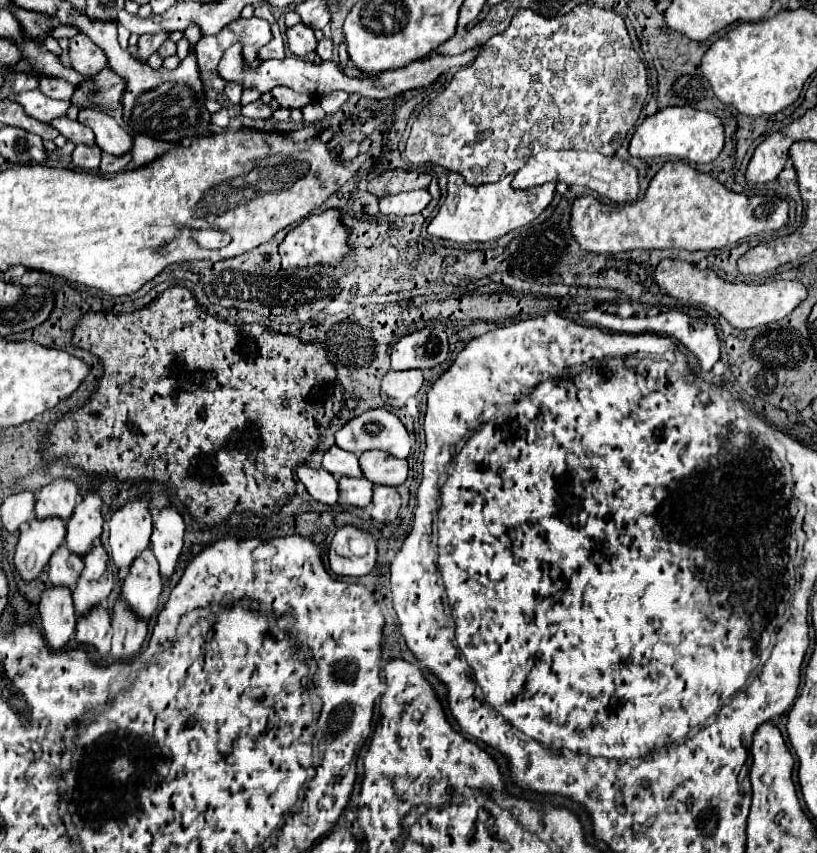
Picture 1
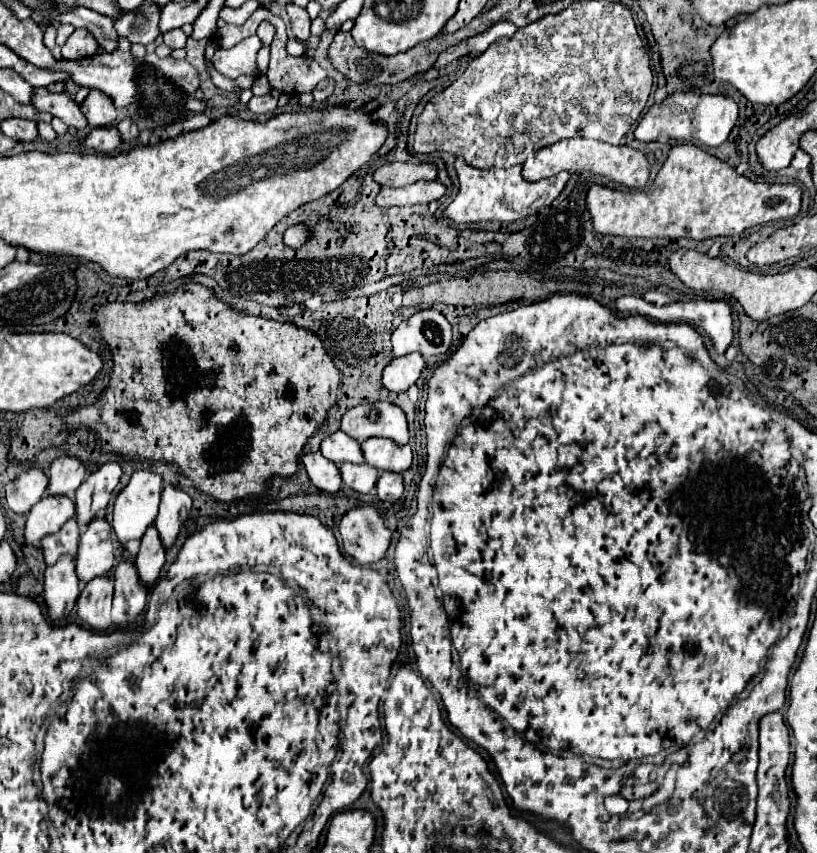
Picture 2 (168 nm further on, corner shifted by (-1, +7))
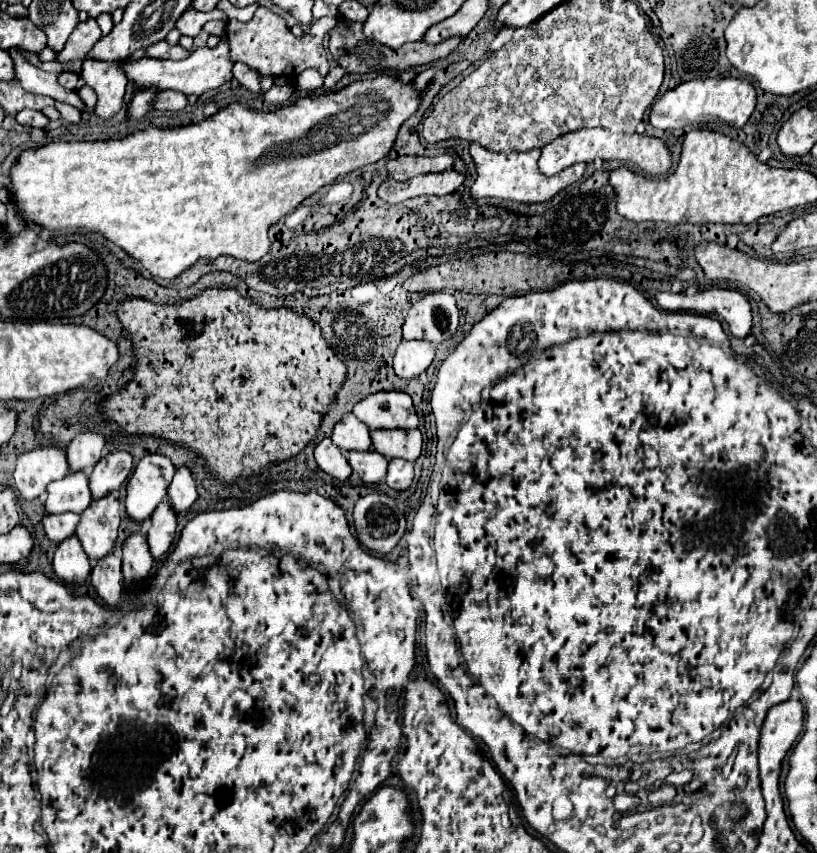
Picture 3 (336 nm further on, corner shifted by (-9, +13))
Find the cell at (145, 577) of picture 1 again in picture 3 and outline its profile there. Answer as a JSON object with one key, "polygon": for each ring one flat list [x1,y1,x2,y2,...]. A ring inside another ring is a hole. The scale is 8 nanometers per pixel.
{"polygon":[[168,500,160,502,158,508,152,512,152,526,148,530,148,544,154,558,160,558,170,550,176,536,176,526,178,518,170,502]]}

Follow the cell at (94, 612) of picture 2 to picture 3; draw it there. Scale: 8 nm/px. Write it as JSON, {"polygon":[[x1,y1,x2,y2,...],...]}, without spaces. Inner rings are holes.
{"polygon":[[110,552,104,556,104,560,98,560,92,568,90,580,98,592,98,596,114,608,120,602,122,596,122,570,120,570,120,556,116,552]]}

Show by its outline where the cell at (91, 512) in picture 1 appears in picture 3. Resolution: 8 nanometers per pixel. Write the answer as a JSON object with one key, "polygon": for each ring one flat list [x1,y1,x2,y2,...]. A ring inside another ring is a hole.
{"polygon":[[110,452,106,454,90,474,92,498,98,500,108,492,114,492,122,486,132,470,132,456,128,452]]}

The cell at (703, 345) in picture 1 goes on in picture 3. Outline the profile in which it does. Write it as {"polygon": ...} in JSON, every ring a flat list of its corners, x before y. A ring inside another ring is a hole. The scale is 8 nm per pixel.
{"polygon":[[712,288,706,292,698,292,694,296,674,294,674,292,658,292,656,302,662,310,670,312,696,312,714,316,728,324,732,336,746,338,752,330,752,308,746,296,736,290]]}

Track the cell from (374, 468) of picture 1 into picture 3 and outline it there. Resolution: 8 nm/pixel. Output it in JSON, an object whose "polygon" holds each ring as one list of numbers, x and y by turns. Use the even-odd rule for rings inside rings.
{"polygon":[[372,430,372,448,386,458,404,458,414,462,422,452,420,430]]}

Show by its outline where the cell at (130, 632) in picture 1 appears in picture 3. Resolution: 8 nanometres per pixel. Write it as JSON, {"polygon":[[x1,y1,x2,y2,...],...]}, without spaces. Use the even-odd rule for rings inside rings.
{"polygon":[[140,532,130,534,122,546,122,572,126,582,138,582,148,576,152,568,152,554,148,550,146,536]]}

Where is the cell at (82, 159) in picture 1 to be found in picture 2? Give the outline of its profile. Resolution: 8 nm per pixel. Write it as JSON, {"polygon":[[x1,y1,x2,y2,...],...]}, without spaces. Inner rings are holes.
{"polygon":[[112,126,112,130,92,130,84,140,82,146,86,150,94,150,94,152,102,152,102,154,112,154,118,146,120,146,120,136,116,126]]}

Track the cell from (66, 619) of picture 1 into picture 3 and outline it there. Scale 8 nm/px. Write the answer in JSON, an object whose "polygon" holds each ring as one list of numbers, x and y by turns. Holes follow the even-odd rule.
{"polygon":[[76,536,62,540,54,552,54,572,62,580,84,582,90,576,90,560]]}

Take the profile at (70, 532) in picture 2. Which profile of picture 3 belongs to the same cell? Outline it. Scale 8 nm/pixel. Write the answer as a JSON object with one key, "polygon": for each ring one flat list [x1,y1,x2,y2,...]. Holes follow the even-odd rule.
{"polygon":[[66,512,66,514,46,514,42,524,44,524,44,532,52,542,62,542,64,538,72,536,76,530,80,516,74,512]]}

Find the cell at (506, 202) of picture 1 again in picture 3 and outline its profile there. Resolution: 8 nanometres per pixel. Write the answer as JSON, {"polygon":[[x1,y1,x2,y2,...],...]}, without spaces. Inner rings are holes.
{"polygon":[[472,144,470,146,470,154,476,162,476,170,478,170,478,178,472,186,472,198,480,200,480,198,500,198,500,200,512,200,512,202,546,202,550,200,554,194,558,194,560,190,564,190,566,186,574,184,576,180,582,178,586,164,574,164,566,170,562,170,556,176,544,176,538,170,538,158,540,158,540,150,528,150,528,152,492,152,488,148,482,148,480,144]]}

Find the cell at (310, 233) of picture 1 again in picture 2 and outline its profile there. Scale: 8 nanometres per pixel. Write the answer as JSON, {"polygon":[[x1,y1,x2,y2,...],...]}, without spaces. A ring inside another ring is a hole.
{"polygon":[[300,222,300,224,290,226,290,228,284,232,284,244,290,246,290,248,294,248,294,250,298,250,298,248,304,246,304,242,308,242,310,236,312,236,312,234,310,234,310,228,308,228,304,222]]}

